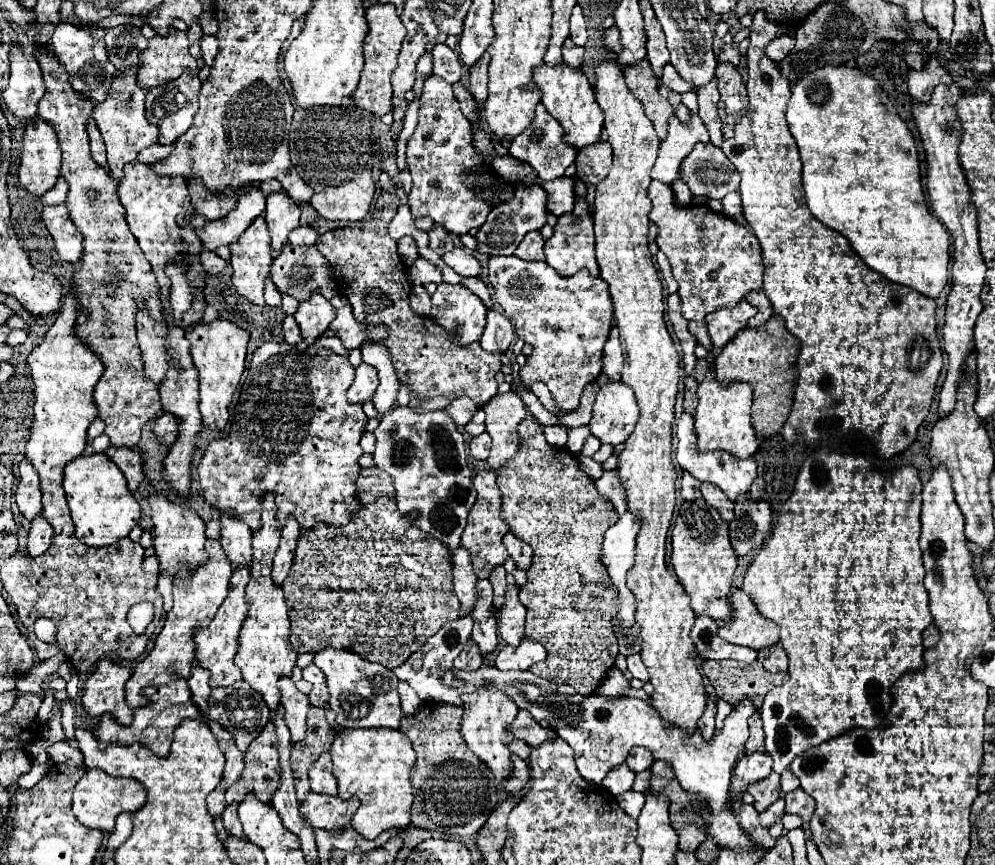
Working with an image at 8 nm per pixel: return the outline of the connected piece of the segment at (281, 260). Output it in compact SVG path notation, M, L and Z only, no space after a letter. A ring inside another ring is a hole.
M286 243L282 247L282 251L278 253L278 257L274 259L270 273L272 273L272 281L276 283L276 287L280 291L290 293L298 301L308 299L308 295L312 291L320 291L328 299L332 299L338 293L338 287L336 287L336 281L332 275L332 267L314 245L312 247L294 247L294 245Z

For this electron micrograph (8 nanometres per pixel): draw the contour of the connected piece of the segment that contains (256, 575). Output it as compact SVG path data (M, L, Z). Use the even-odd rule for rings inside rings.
M266 493L262 497L262 519L260 519L262 525L258 531L252 533L252 579L246 587L250 609L238 637L240 647L234 659L236 665L242 669L242 677L252 685L252 689L262 693L264 701L272 711L276 711L280 703L280 691L276 687L276 681L280 675L292 673L292 667L296 665L296 657L298 657L298 653L290 645L290 619L288 619L282 587L278 587L272 579L272 557L282 537L282 531L274 515L276 515L274 495Z

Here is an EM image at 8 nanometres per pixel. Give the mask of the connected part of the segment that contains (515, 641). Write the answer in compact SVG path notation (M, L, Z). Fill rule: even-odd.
M510 587L506 591L506 601L500 609L498 619L498 633L500 637L516 647L524 639L524 621L526 621L526 607L518 601L518 587Z

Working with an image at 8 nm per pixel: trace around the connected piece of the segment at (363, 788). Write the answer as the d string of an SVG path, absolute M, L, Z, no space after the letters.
M346 729L336 735L330 747L334 777L338 779L338 795L350 799L356 795L360 807L352 817L352 827L364 839L376 839L390 829L406 829L410 825L412 785L410 769L416 761L410 739L396 729Z

